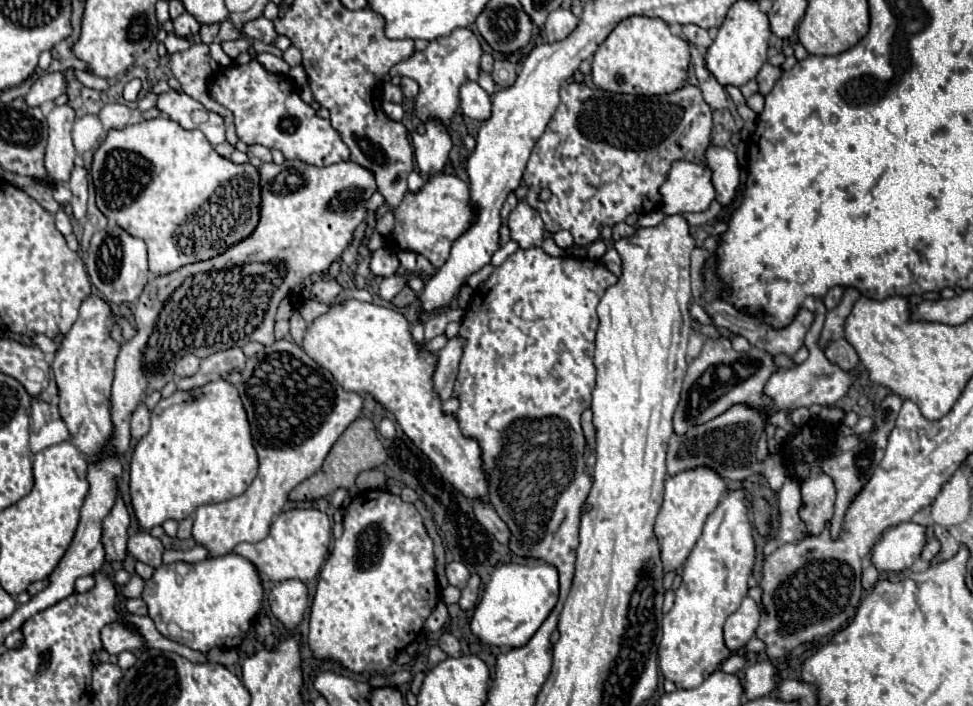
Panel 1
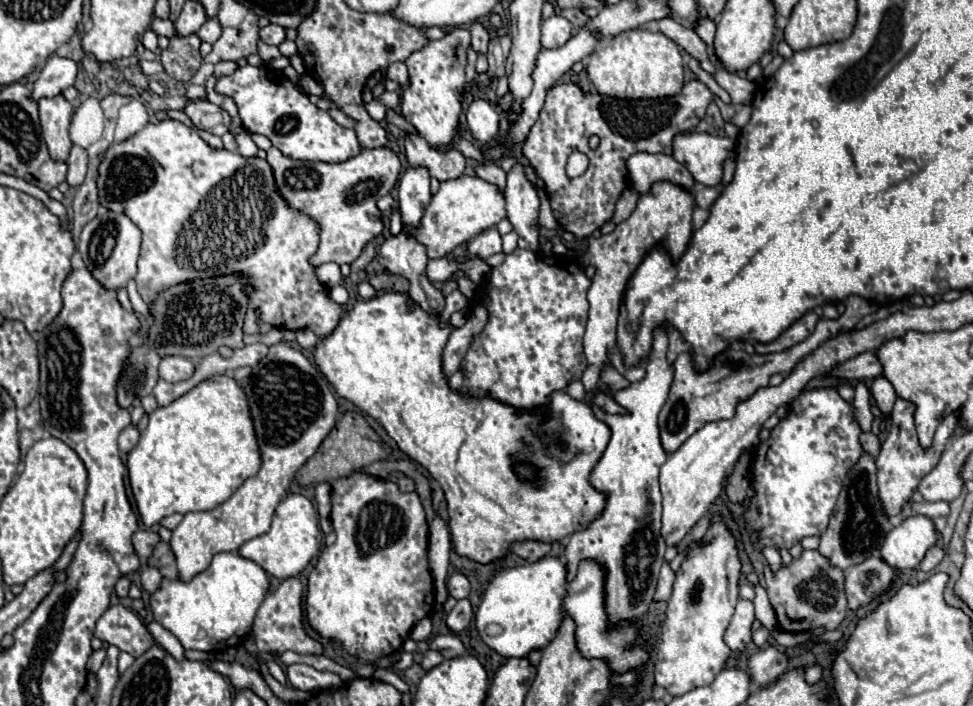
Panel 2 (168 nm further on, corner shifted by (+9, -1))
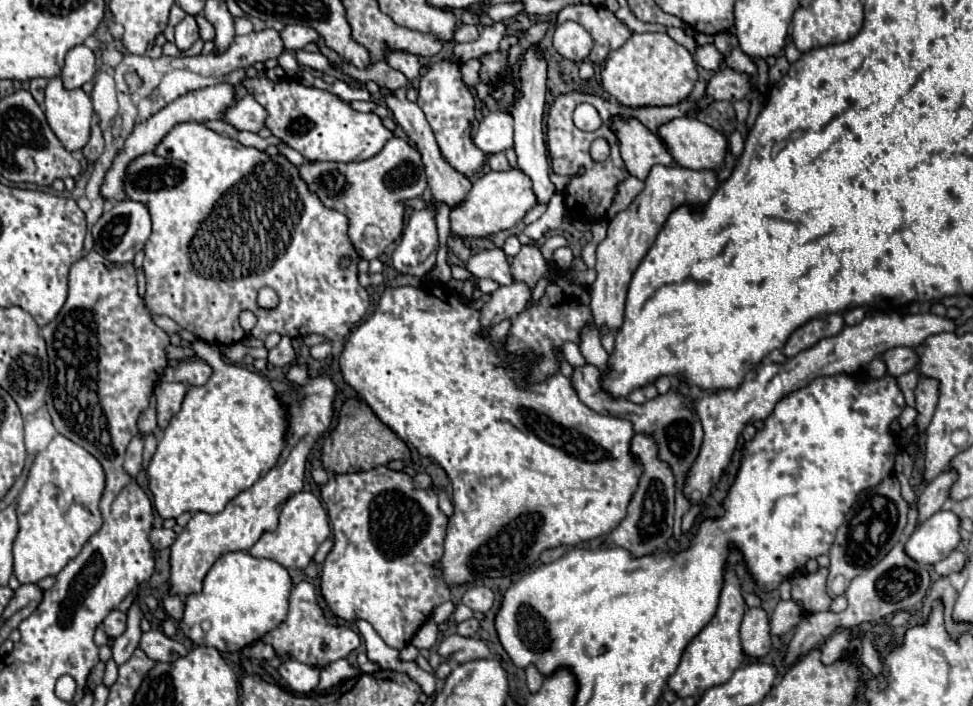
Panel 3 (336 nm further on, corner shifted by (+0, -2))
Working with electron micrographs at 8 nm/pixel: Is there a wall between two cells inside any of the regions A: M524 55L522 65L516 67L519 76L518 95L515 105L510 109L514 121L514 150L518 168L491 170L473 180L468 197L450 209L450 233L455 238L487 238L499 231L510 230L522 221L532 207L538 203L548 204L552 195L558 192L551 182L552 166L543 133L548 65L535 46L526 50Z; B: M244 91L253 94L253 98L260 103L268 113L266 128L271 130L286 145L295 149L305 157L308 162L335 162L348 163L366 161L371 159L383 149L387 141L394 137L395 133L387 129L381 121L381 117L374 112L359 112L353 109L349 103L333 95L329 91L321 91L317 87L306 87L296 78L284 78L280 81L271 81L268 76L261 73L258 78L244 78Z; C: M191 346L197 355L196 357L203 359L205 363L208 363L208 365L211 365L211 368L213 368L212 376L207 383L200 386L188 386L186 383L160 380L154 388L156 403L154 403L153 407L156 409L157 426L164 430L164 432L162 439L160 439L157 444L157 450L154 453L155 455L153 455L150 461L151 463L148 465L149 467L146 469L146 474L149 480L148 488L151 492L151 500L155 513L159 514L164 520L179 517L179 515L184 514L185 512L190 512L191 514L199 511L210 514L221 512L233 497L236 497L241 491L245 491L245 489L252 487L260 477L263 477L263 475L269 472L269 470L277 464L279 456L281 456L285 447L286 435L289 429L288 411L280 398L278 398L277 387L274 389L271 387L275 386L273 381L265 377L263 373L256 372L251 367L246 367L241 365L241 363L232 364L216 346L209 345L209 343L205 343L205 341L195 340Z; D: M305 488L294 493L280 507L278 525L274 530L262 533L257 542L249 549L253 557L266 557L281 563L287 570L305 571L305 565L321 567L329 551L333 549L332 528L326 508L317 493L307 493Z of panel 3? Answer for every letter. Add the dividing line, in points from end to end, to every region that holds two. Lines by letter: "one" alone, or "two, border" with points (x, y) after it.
A: two, border (517, 168), (520, 168), (530, 179), (531, 188), (538, 202)
B: one
C: two, border (188, 386), (181, 401), (180, 409), (169, 420), (164, 430)
D: two, border (330, 537), (316, 549), (311, 559), (313, 564)

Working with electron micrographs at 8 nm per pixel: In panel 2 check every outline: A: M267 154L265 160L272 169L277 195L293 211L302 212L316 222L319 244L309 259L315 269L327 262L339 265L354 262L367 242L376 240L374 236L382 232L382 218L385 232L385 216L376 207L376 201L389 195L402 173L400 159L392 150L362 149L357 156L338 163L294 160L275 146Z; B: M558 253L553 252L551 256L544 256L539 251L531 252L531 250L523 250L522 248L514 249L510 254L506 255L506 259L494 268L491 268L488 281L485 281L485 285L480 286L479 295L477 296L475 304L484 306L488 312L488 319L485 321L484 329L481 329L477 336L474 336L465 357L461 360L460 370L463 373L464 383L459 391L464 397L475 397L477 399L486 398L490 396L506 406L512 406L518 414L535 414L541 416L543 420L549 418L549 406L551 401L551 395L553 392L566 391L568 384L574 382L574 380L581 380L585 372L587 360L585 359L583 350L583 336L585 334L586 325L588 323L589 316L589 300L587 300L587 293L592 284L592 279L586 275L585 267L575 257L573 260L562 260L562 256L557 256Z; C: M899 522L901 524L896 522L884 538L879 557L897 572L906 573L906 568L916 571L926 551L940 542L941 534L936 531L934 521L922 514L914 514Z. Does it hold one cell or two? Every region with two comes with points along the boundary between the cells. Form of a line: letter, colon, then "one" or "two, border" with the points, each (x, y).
A: one
B: one
C: one

